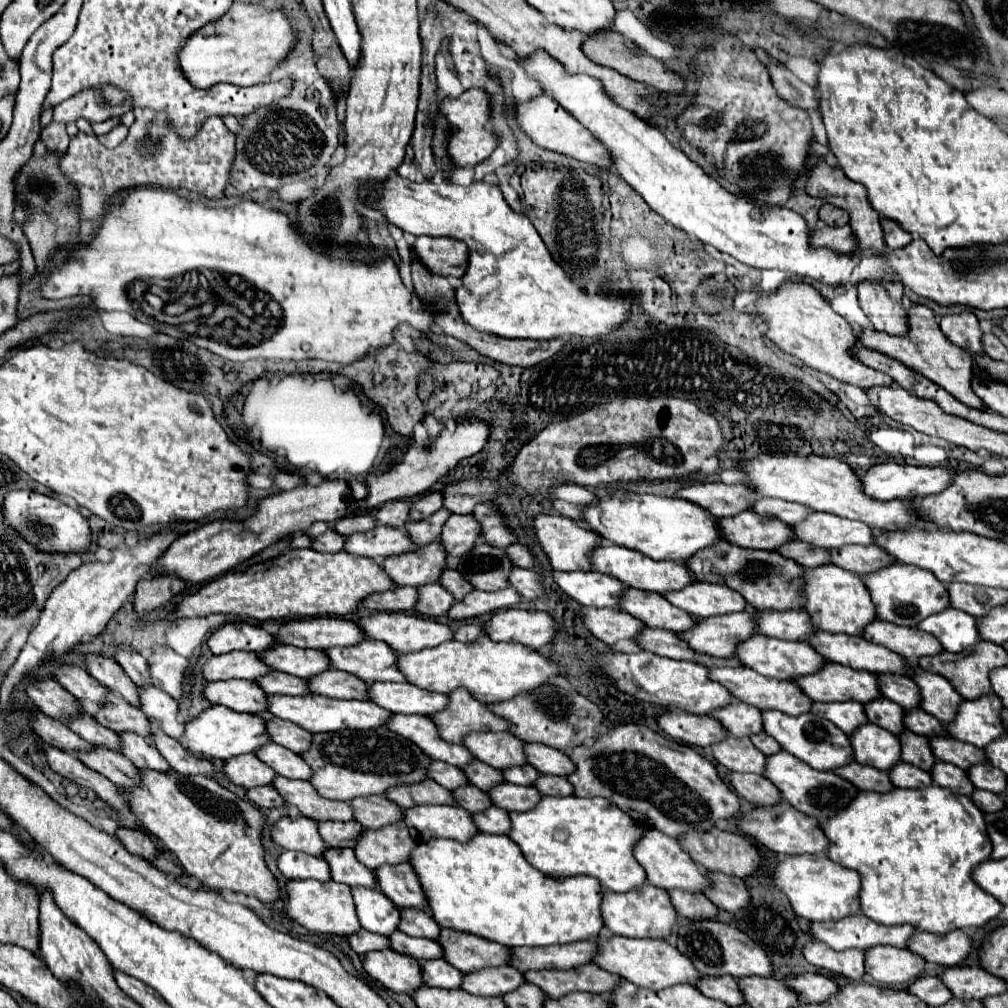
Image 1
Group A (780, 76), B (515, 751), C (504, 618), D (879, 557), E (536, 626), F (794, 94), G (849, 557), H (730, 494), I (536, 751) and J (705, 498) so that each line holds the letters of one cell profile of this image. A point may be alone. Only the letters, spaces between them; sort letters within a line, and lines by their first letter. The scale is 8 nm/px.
A F
B
C E
D G
H J
I

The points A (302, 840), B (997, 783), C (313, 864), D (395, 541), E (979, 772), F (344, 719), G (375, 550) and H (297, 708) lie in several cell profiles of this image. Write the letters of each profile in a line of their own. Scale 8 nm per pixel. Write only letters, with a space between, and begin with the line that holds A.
A
B E
C
D G
F H

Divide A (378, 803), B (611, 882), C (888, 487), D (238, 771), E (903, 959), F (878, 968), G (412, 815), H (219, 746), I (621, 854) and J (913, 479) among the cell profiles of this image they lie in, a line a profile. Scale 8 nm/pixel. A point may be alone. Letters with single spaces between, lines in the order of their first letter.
A
B I
C J
D
E F
G
H

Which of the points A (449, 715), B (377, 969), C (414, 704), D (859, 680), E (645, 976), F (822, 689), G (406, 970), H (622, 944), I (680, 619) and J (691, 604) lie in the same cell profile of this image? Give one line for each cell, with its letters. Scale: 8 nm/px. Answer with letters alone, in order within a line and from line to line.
A
B G
C
D F
E H
I
J

